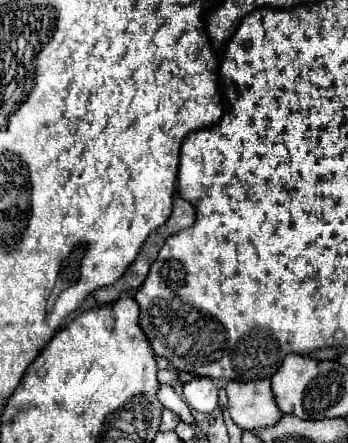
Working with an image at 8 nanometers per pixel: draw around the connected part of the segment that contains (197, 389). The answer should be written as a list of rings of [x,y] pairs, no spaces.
[[[193,378],[183,386],[183,396],[197,412],[211,414],[217,408],[217,388],[211,378]]]

